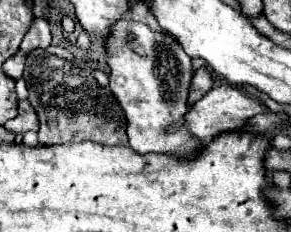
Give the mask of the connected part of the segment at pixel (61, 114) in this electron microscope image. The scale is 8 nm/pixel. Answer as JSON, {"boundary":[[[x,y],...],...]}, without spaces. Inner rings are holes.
{"boundary":[[[60,46],[36,48],[26,58],[24,80],[30,86],[28,102],[34,106],[40,130],[38,142],[40,146],[54,146],[54,144],[68,144],[68,142],[102,142],[102,144],[120,144],[128,146],[126,138],[126,116],[112,96],[108,88],[102,88],[96,78],[92,76],[92,68],[88,62],[76,58],[72,52]],[[34,68],[36,68],[36,92],[34,92]]]}

